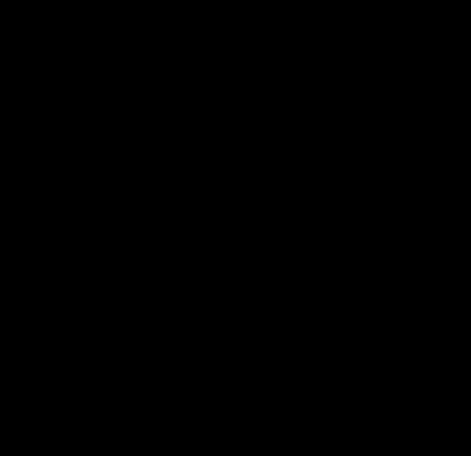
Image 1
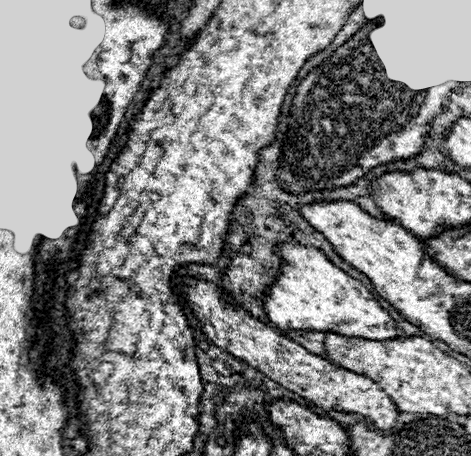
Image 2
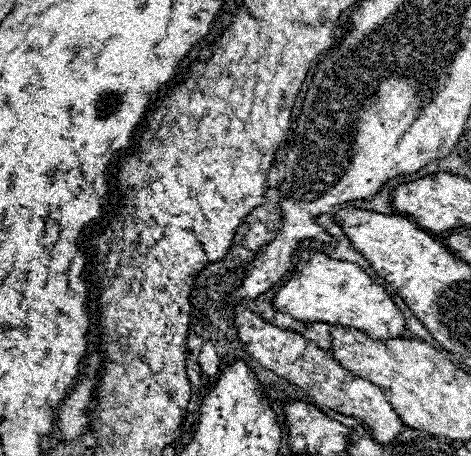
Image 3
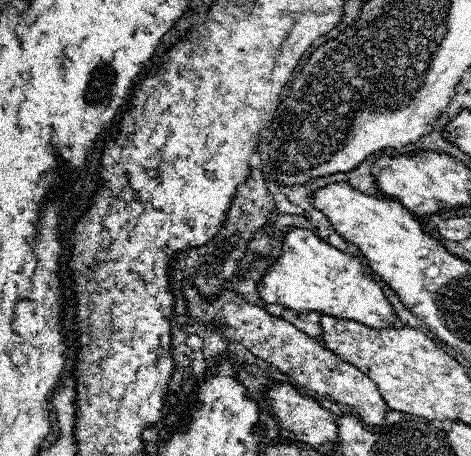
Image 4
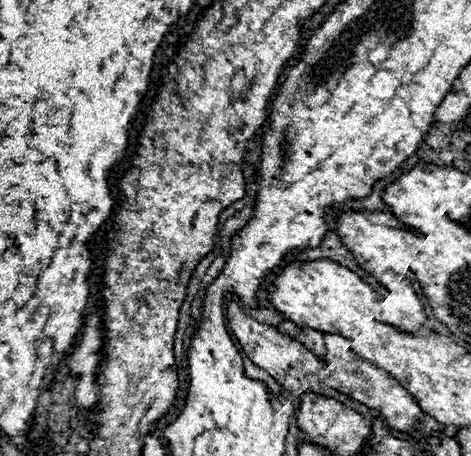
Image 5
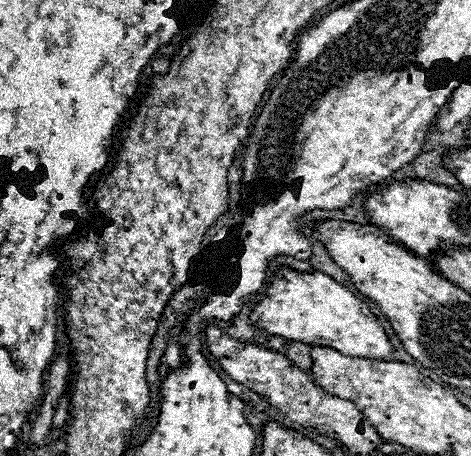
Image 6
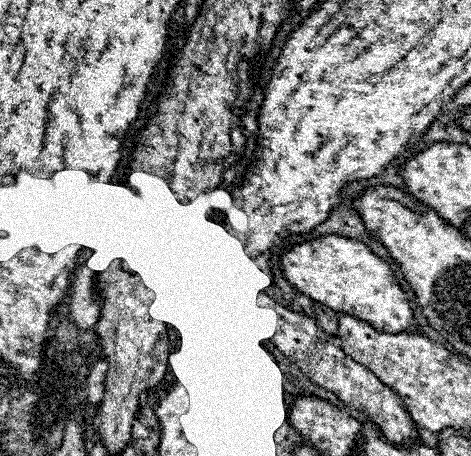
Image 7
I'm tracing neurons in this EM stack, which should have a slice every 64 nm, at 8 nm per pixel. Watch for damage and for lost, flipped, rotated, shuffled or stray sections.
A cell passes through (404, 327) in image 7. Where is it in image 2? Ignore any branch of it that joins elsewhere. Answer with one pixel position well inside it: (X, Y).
(313, 295)

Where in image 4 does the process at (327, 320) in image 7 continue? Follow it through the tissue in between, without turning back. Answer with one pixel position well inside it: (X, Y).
(309, 323)

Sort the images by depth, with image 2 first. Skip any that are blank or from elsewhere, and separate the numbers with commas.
2, 4, 3, 6, 5, 7

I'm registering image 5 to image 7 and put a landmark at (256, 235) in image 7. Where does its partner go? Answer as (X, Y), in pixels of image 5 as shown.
(254, 266)

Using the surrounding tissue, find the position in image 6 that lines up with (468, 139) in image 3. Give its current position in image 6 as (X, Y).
(434, 142)

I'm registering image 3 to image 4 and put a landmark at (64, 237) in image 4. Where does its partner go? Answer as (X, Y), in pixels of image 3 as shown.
(79, 249)

